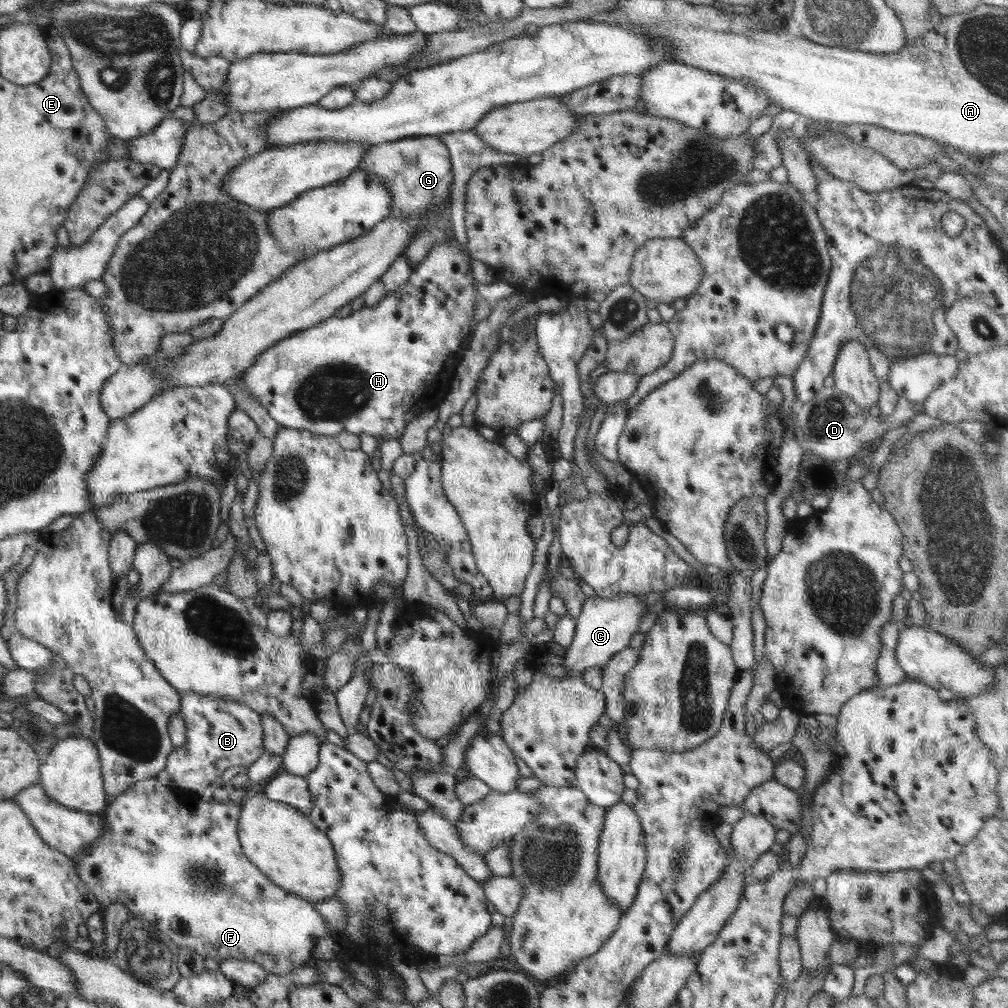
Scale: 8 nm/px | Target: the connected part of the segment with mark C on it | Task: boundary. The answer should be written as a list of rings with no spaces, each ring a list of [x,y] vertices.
[[[627,592],[617,594],[612,598],[600,596],[588,597],[581,608],[581,613],[575,624],[575,639],[567,646],[563,663],[567,677],[582,678],[585,670],[592,666],[604,668],[611,658],[629,646],[634,633],[638,631],[638,624],[645,606],[640,603],[639,595]]]

